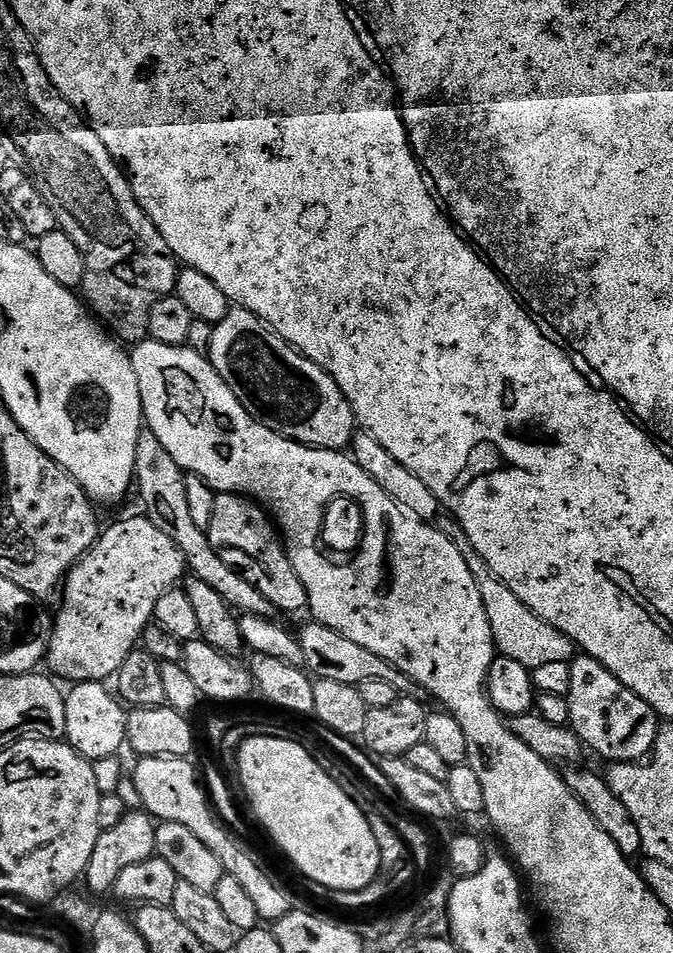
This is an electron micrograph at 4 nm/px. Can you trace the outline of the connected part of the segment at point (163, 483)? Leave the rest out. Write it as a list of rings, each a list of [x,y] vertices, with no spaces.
[[[141,431],[136,451],[134,484],[138,492],[140,488],[140,500],[144,503],[145,509],[143,508],[143,511],[148,519],[154,522],[154,526],[158,526],[158,530],[162,530],[162,534],[174,538],[178,550],[182,550],[184,555],[187,571],[195,579],[206,582],[206,586],[210,586],[210,590],[218,590],[218,594],[222,594],[224,601],[237,613],[249,616],[275,617],[277,610],[274,605],[266,598],[262,598],[262,594],[258,594],[258,590],[254,590],[254,586],[250,586],[250,582],[246,582],[246,578],[238,575],[221,558],[216,547],[208,541],[207,531],[198,527],[197,523],[193,521],[186,498],[185,475],[184,469],[178,466],[178,462],[174,462],[170,450],[166,450],[166,446],[162,446],[162,442],[152,432]]]

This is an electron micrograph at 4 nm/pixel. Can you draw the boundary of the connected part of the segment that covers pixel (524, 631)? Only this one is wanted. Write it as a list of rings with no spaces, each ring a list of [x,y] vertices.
[[[455,522],[449,524],[446,531],[460,547],[461,554],[467,558],[470,570],[480,587],[482,602],[486,606],[486,618],[490,622],[490,630],[494,634],[497,653],[506,658],[514,658],[514,662],[522,662],[522,666],[526,666],[529,670],[538,666],[547,666],[550,662],[571,661],[577,655],[578,649],[570,637],[562,634],[562,630],[550,626],[550,622],[538,618],[538,614],[534,614],[534,610],[527,608],[518,598],[518,594],[514,594],[514,590],[510,590],[510,586],[503,584],[488,569],[486,562],[482,562],[482,558],[474,550],[474,546],[470,546],[470,542],[459,524]]]

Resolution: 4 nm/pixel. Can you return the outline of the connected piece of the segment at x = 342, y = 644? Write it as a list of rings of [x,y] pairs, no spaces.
[[[309,622],[301,632],[298,632],[298,639],[302,646],[303,665],[313,677],[329,680],[330,682],[346,682],[359,686],[367,680],[378,682],[390,682],[397,694],[404,698],[416,698],[421,695],[422,689],[402,670],[398,670],[386,658],[378,658],[378,654],[366,650],[366,646],[358,646],[358,642],[350,642],[338,630],[330,630],[330,626]]]

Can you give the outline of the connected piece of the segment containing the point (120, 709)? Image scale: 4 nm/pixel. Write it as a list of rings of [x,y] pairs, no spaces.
[[[101,681],[75,684],[66,696],[66,740],[80,755],[93,762],[119,755],[127,743],[128,717],[121,701]]]

